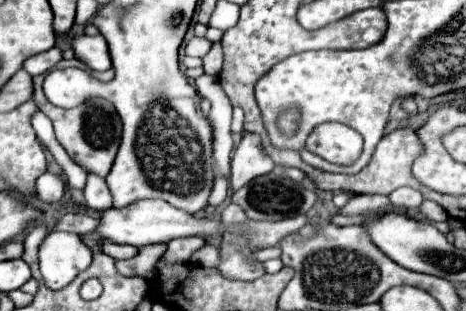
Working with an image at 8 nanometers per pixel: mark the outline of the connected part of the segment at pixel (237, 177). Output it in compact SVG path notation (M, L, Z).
M246 133L232 155L232 191L238 191L242 185L252 179L266 175L274 169L272 159L262 151L260 137L254 133Z

